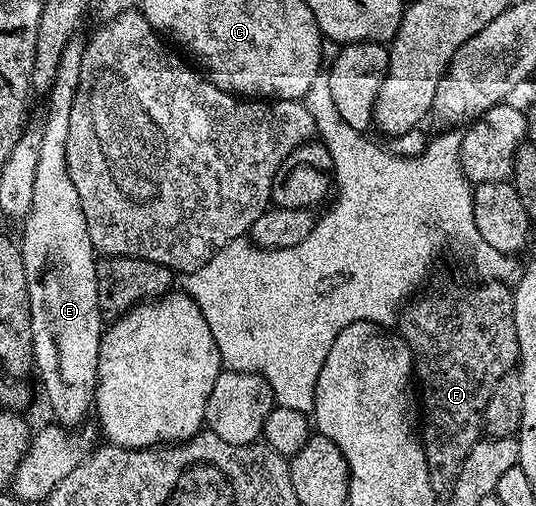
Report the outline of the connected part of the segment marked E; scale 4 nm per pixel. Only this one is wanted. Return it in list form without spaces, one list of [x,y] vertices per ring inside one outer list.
[[[74,36],[63,48],[63,54],[59,56],[57,71],[47,91],[49,107],[45,110],[45,126],[40,127],[41,139],[39,140],[39,164],[35,164],[35,192],[31,196],[31,208],[23,219],[25,227],[21,230],[19,245],[23,256],[23,268],[27,272],[27,292],[31,300],[31,336],[33,337],[33,365],[36,377],[41,377],[41,386],[45,389],[45,398],[53,409],[53,414],[60,425],[69,428],[72,422],[77,422],[85,413],[90,413],[97,397],[97,365],[99,364],[99,344],[103,333],[103,319],[99,312],[99,292],[97,291],[97,263],[95,251],[91,244],[91,236],[87,232],[87,220],[83,217],[83,206],[79,204],[79,194],[75,192],[75,184],[71,184],[71,172],[67,172],[67,128],[71,128],[71,104],[75,100],[75,92],[79,88],[79,72],[83,64],[83,52],[85,42],[80,37]]]

